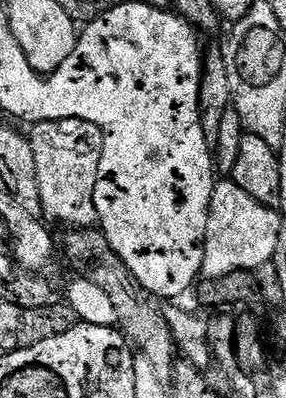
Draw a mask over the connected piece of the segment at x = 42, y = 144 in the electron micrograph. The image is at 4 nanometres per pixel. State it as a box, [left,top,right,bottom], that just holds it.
[29,118,103,230]

